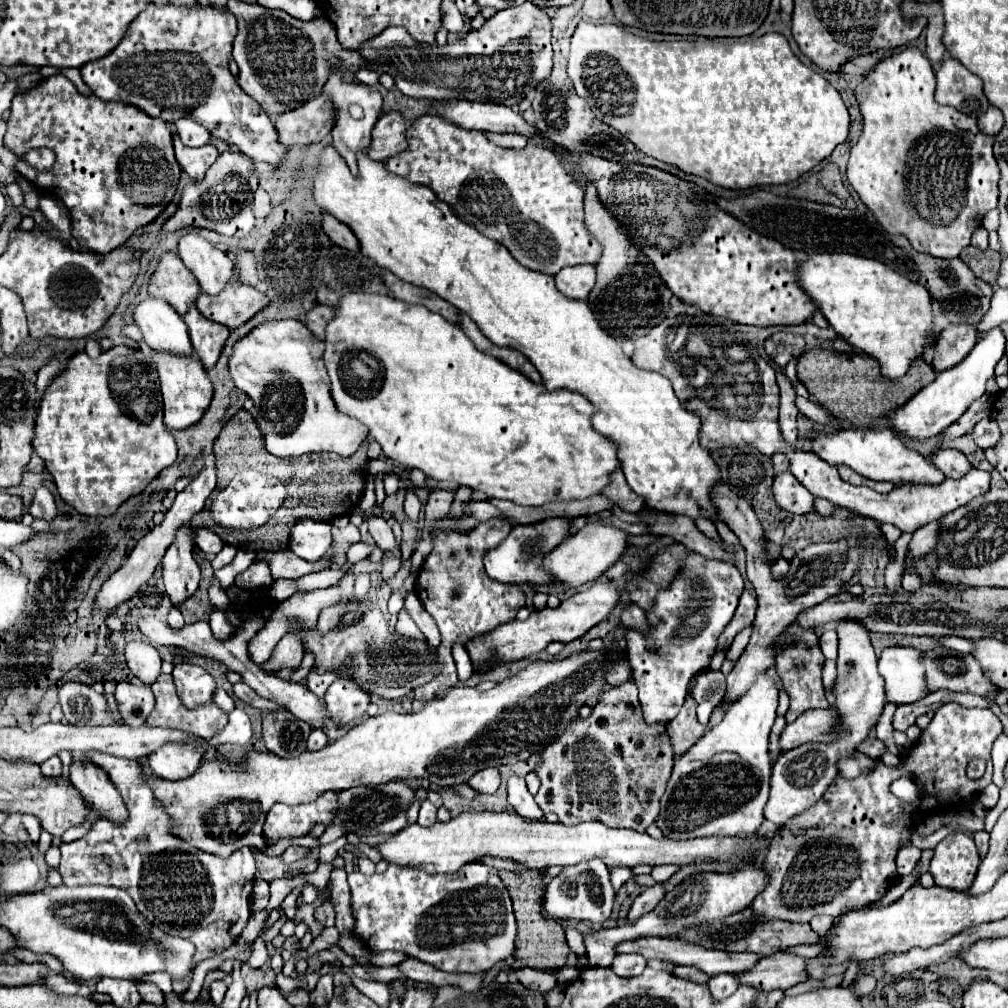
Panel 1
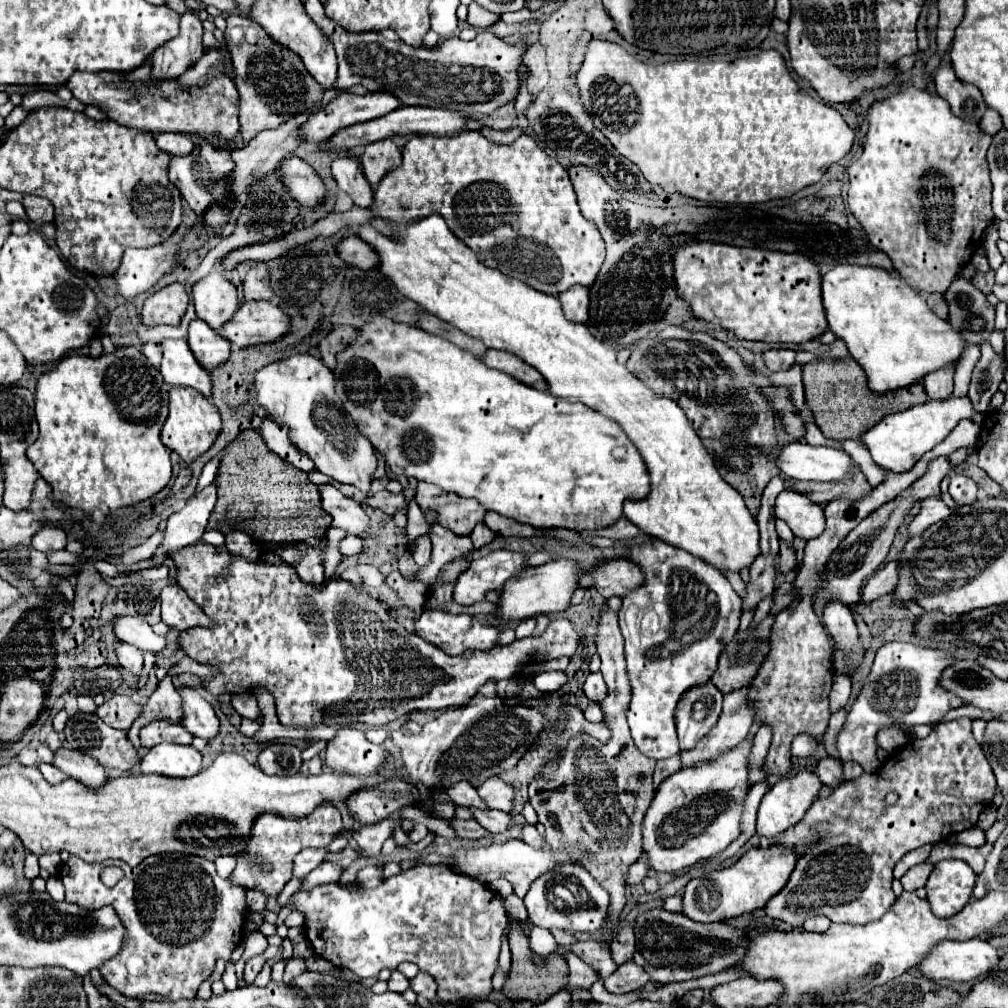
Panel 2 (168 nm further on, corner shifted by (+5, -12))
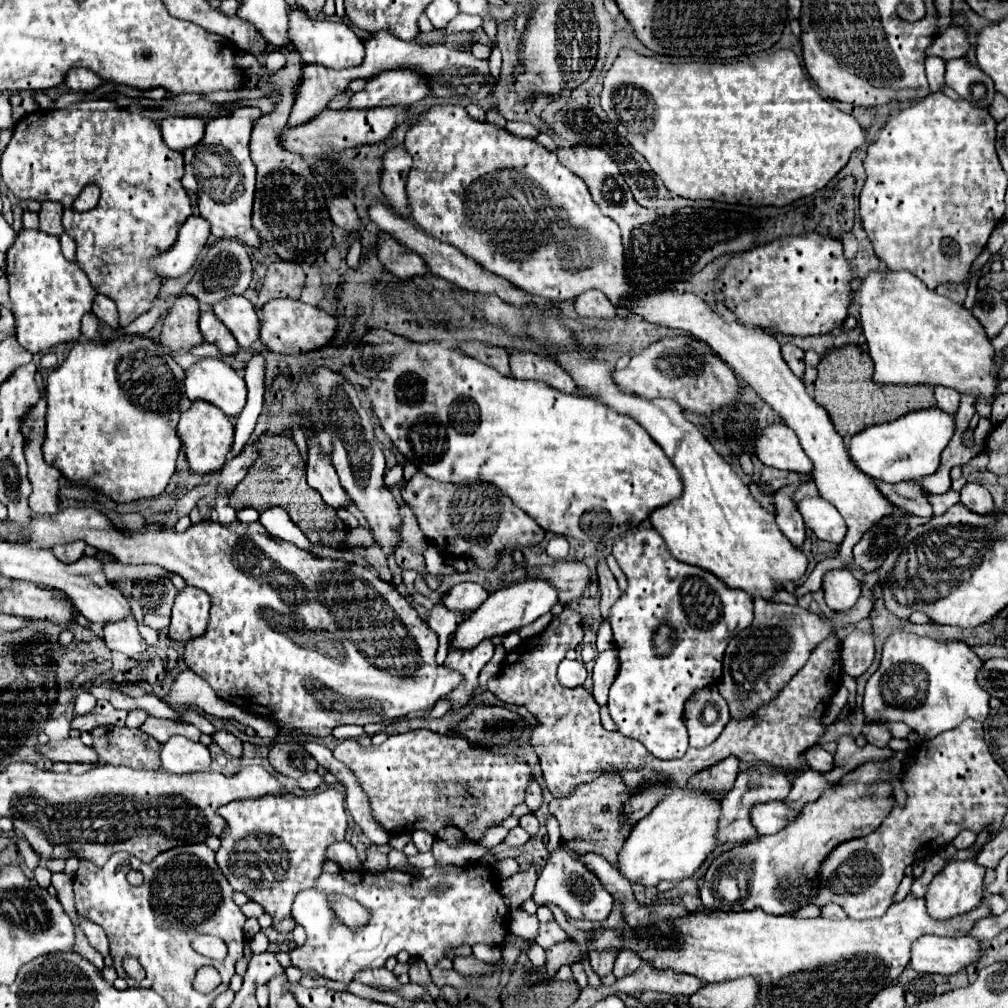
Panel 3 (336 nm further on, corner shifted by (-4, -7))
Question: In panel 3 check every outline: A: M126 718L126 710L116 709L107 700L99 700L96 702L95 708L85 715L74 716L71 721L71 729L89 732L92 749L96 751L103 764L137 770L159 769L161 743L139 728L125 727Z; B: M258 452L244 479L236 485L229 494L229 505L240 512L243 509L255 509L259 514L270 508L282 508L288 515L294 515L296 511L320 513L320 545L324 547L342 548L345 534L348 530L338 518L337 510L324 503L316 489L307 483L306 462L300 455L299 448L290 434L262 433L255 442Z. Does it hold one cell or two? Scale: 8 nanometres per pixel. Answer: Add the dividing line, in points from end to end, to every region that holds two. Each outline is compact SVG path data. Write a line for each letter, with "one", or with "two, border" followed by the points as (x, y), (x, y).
A: two, border (124, 726), (98, 725), (88, 731)
B: one

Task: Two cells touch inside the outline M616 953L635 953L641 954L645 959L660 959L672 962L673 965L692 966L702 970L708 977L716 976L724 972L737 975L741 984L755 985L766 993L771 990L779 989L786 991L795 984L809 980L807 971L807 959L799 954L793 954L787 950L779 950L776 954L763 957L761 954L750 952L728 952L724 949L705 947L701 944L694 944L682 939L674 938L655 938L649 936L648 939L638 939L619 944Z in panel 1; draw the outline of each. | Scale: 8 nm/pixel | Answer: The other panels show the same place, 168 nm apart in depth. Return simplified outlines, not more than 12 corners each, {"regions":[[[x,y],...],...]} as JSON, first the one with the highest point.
{"regions":[[[638,939],[616,953],[692,966],[708,977],[751,971],[763,956],[682,939]],[[787,950],[737,975],[766,993],[809,980],[807,959]]]}

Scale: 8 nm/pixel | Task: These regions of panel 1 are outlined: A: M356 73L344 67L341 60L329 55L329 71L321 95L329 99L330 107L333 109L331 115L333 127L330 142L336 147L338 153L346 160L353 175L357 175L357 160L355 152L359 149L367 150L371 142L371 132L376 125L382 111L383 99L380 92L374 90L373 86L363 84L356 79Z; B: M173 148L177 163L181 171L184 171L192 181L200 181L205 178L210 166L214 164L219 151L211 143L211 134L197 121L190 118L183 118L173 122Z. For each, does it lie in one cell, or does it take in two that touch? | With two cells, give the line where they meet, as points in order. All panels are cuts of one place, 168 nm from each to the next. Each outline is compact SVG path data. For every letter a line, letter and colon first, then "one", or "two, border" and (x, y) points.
A: one
B: two, border (173, 130), (186, 145), (199, 146), (210, 143)

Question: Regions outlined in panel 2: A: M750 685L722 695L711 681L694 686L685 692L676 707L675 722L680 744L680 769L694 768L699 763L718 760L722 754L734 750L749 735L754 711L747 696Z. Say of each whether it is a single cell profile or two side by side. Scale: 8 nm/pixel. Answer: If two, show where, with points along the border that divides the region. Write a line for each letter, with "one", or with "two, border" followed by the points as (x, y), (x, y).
A: two, border (724, 695), (719, 717), (715, 724), (693, 747), (682, 751)

